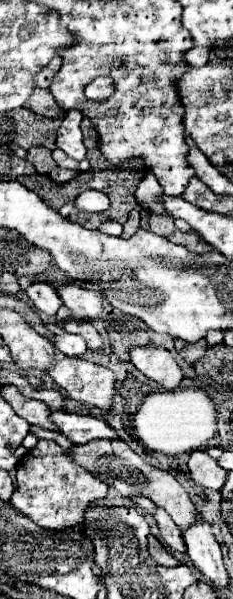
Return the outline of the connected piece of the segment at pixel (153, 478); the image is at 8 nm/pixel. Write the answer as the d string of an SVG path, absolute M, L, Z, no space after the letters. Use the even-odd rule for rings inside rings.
M89 442L85 446L75 446L71 450L73 460L81 462L81 466L85 466L87 470L93 470L93 474L101 476L103 482L107 482L109 486L113 486L119 494L123 496L133 496L133 494L143 494L147 498L151 498L157 506L161 506L163 510L167 510L167 514L173 518L173 522L185 530L185 526L189 526L189 522L193 520L193 502L189 500L185 488L165 470L159 470L155 466L151 466L145 458L141 458L137 452L133 452L125 442Z

